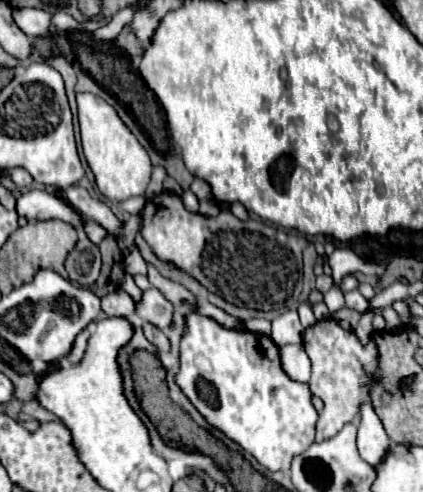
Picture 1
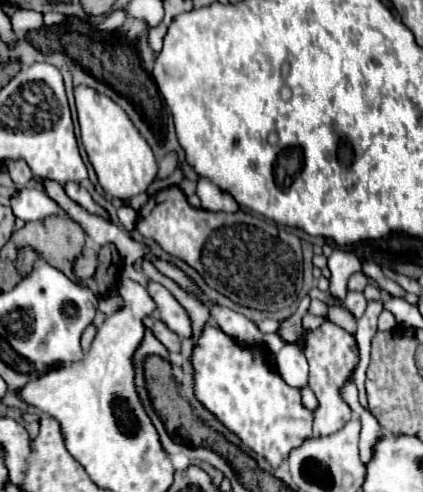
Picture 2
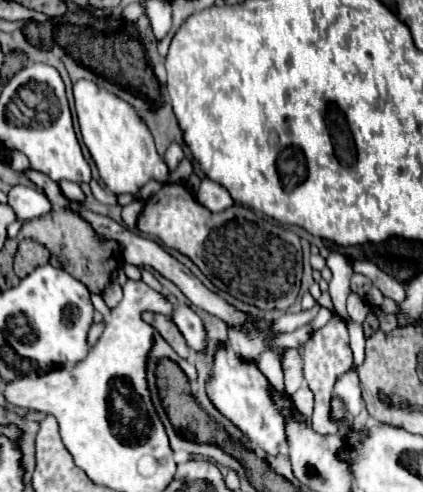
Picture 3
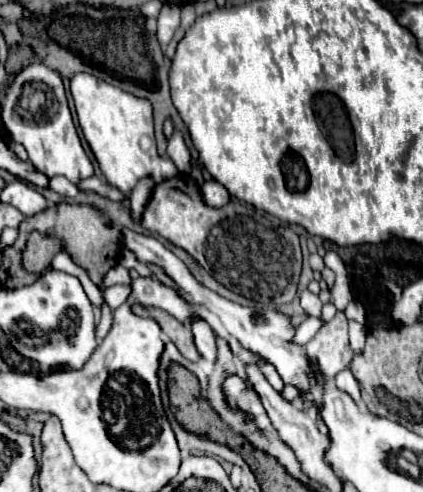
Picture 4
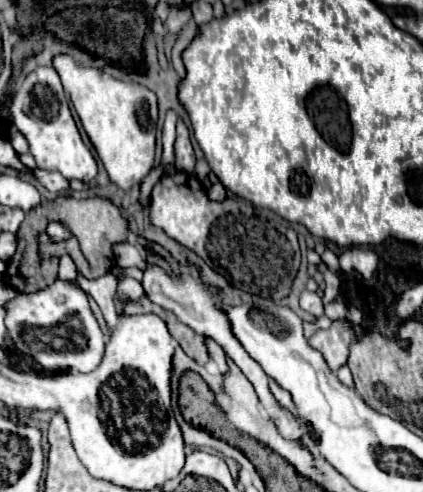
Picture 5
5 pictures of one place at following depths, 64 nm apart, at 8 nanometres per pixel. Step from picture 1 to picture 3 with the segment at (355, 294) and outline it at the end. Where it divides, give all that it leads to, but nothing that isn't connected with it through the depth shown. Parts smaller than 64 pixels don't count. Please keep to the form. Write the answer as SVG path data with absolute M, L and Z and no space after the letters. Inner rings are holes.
M350 294L348 296L348 316L354 320L354 322L362 324L366 319L369 310L364 297L358 294Z

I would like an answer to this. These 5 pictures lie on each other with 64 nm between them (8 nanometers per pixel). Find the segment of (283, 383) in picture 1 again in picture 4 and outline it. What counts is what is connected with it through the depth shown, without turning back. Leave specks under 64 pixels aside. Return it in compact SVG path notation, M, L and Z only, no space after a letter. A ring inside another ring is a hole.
M240 376L226 378L224 390L226 390L226 396L230 398L230 402L244 408L244 410L250 410L252 402L258 398L258 394L250 388L250 384L244 382Z

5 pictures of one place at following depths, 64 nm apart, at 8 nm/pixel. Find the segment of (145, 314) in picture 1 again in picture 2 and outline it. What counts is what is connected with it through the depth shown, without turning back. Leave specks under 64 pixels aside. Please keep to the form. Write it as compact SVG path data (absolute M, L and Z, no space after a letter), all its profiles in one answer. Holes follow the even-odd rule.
M148 280L148 292L160 310L162 322L180 338L192 338L192 320L188 312L180 306L180 302L162 284L154 280Z

